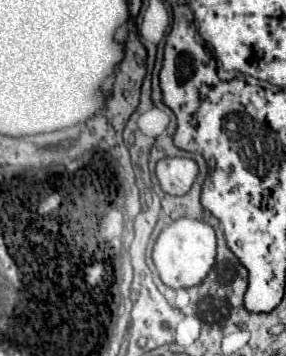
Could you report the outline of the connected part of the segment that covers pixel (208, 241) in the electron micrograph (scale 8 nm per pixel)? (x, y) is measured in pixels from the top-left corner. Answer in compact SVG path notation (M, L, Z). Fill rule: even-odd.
M178 218L170 226L162 230L154 244L152 260L156 264L156 270L162 278L162 282L170 288L192 288L198 286L208 272L212 270L212 264L216 262L216 234L214 228L208 226L202 220L194 218Z

